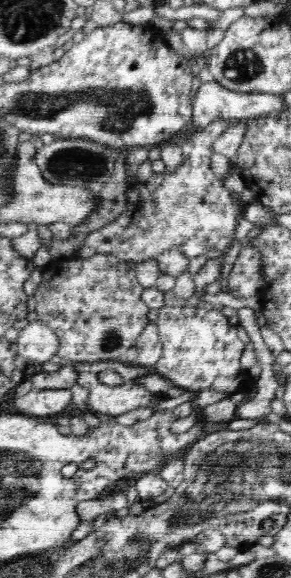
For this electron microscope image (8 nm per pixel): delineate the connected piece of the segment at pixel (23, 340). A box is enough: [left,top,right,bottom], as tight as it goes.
[16,319,59,364]

